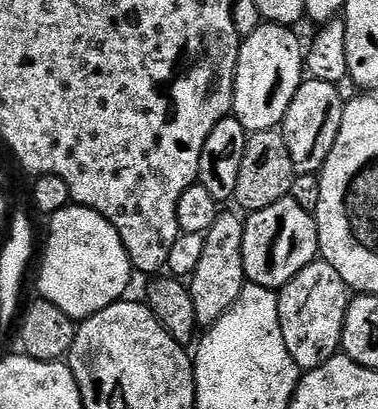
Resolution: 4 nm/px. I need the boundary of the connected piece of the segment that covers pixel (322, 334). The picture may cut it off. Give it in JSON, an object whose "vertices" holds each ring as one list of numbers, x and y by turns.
{"vertices":[[325,261,308,264,277,292,277,296,284,345,288,345,288,353,292,353,292,361,296,361,299,372,316,369,339,354,352,295,332,265]]}

